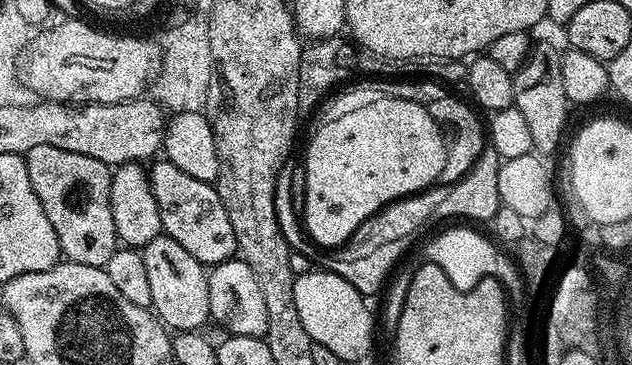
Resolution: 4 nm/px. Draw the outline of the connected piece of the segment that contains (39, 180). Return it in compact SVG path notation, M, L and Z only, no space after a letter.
M34 146L34 150L24 156L24 161L30 174L30 186L34 186L34 194L38 194L38 202L42 202L42 210L46 210L50 226L54 226L54 234L58 234L63 259L82 266L103 268L106 262L110 262L118 247L114 214L110 206L112 172L109 165L98 162L98 158L86 158L86 154L58 150L58 146Z

